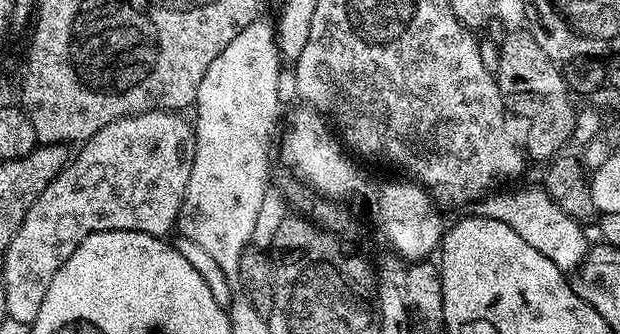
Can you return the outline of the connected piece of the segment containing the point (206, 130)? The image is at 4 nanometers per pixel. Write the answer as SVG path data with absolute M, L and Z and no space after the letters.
M255 19L243 30L239 30L239 34L235 34L231 42L227 42L223 54L219 54L219 58L215 58L215 62L207 66L207 74L203 74L203 82L199 82L195 101L197 151L175 225L180 235L207 250L208 256L216 261L226 278L232 282L239 281L239 258L243 258L243 250L250 247L255 234L259 206L263 203L263 194L271 186L269 143L273 140L273 131L277 128L277 118L281 114L283 58L277 48L277 29L274 21L265 19Z

